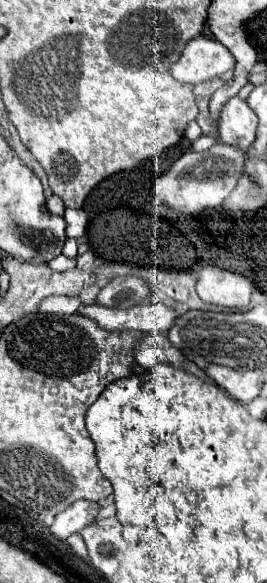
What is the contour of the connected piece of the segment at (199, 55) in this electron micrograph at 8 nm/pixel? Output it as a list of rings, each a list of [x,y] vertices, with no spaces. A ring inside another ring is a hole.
[[[196,36],[190,40],[176,64],[172,64],[170,74],[182,84],[196,86],[220,78],[224,72],[234,68],[234,56],[216,40]]]

